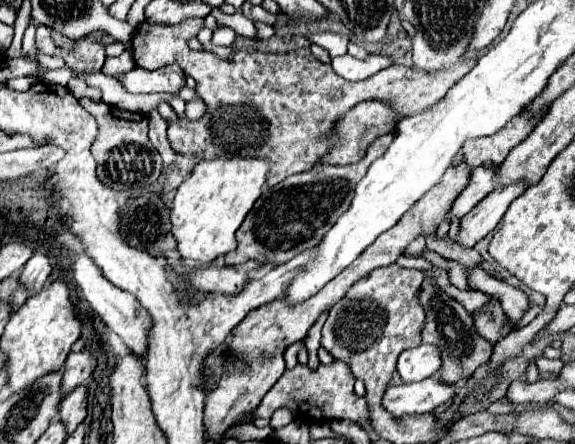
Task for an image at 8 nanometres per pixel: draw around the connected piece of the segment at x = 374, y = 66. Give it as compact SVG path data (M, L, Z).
M346 54L346 56L332 60L334 72L346 80L368 78L368 76L380 72L382 68L388 68L390 64L392 64L392 60L386 56L368 56L366 60L358 60L358 58L352 58L350 54Z

